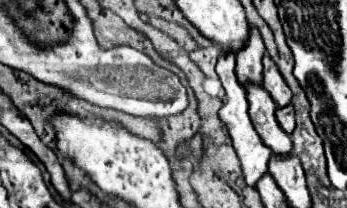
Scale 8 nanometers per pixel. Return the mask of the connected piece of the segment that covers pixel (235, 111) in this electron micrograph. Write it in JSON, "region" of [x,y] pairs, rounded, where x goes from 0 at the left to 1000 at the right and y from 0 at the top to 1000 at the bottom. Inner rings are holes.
{"region":[[[631,269],[631,298],[625,298],[625,356],[643,394],[643,423],[654,442],[654,481],[643,500],[643,519],[631,529],[631,558],[637,558],[637,587],[643,606],[660,625],[660,654],[671,673],[671,712],[689,750],[689,779],[695,779],[695,808],[700,808],[700,856],[718,894],[741,894],[741,865],[769,837],[769,788],[775,788],[775,760],[781,760],[781,721],[764,712],[764,692],[752,683],[752,663],[741,654],[723,577],[718,577],[718,490],[706,481],[706,433],[700,413],[683,394],[683,365],[677,365],[677,269]]]}

